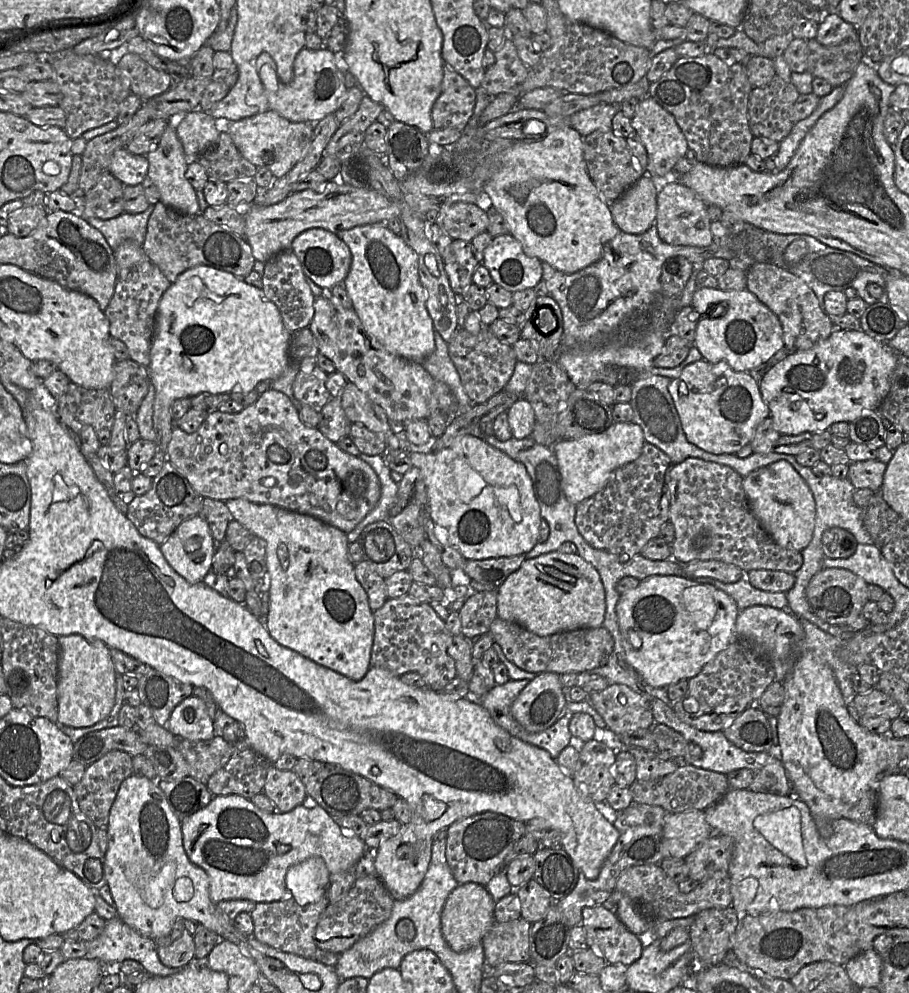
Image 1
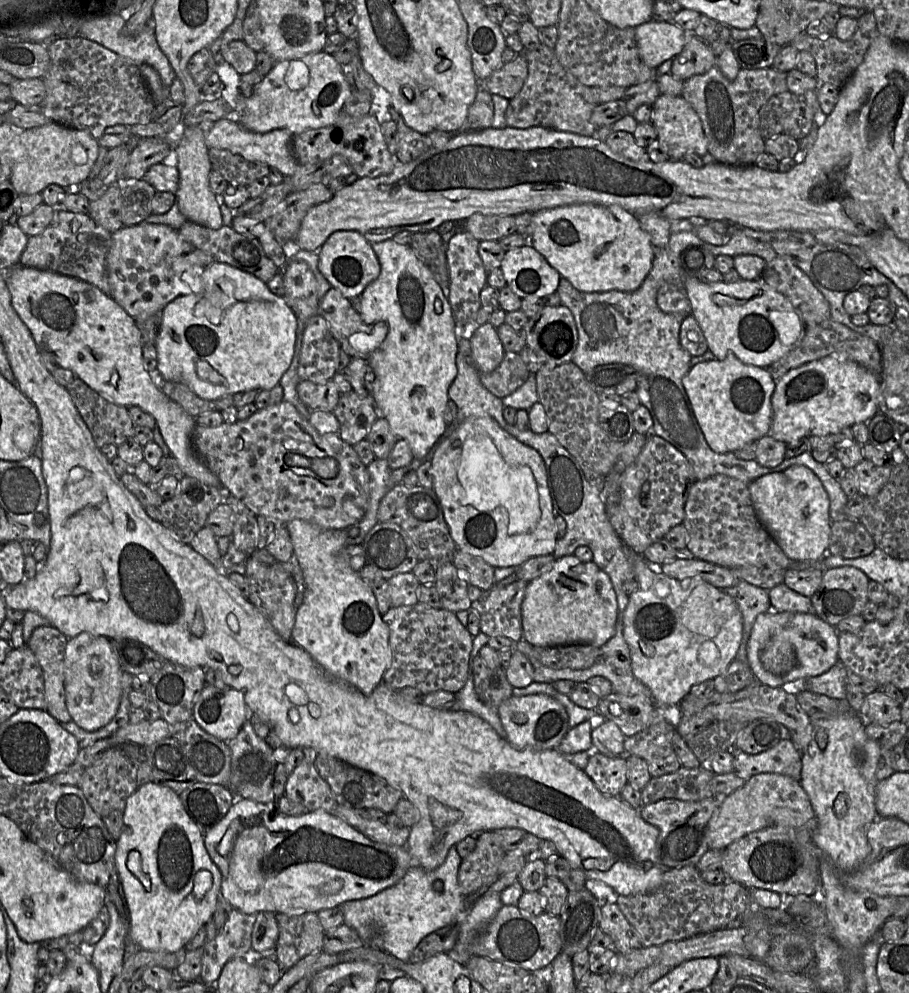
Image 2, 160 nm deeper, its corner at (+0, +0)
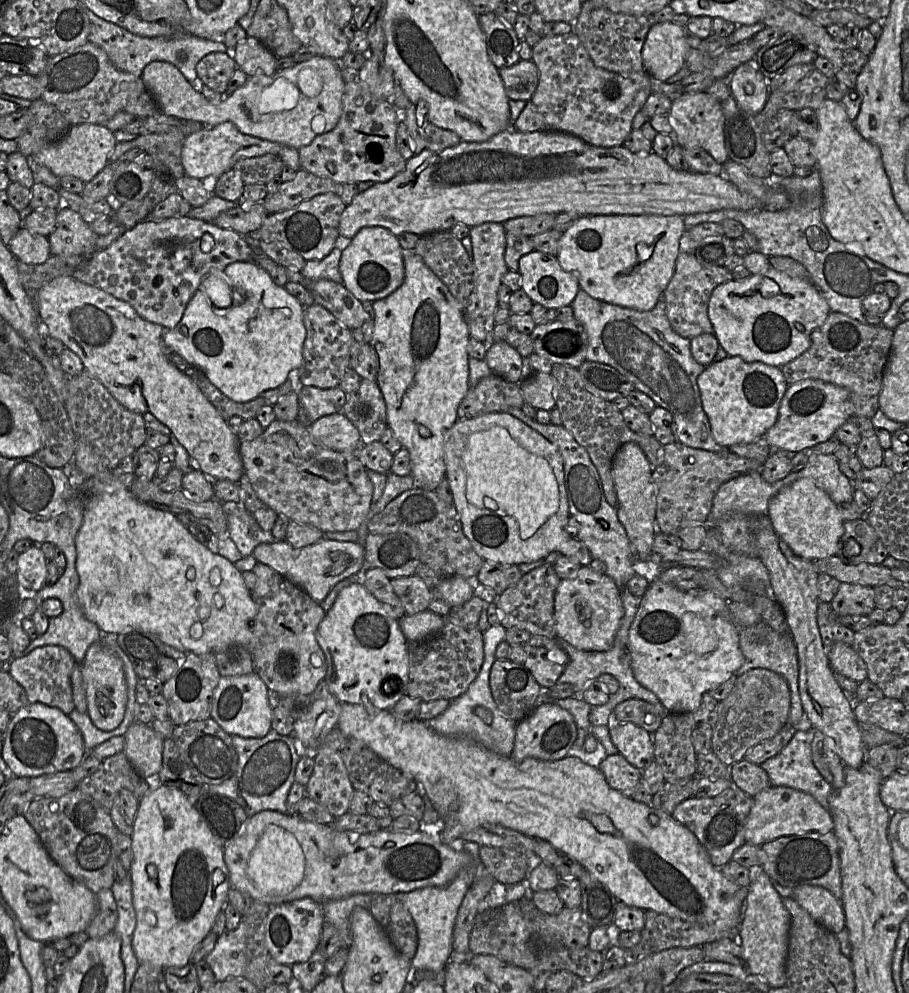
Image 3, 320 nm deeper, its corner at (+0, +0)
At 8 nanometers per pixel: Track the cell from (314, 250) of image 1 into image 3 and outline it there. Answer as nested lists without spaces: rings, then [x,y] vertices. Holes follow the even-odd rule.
[[[369,226],[361,228],[353,238],[346,241],[339,262],[342,284],[361,302],[373,302],[389,296],[397,290],[405,278],[404,253],[398,237],[386,228]]]

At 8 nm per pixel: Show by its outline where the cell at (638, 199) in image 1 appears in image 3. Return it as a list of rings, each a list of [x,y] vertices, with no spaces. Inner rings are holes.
[[[770,265],[765,272],[719,284],[708,304],[713,335],[727,355],[774,367],[782,367],[804,353],[811,346],[811,332],[825,322],[830,312],[811,280],[790,277]]]

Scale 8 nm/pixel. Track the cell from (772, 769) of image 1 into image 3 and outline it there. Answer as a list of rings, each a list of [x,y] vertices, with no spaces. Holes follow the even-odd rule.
[[[771,785],[753,796],[753,804],[745,825],[747,844],[760,846],[782,836],[804,834],[807,832],[833,832],[834,822],[828,808],[810,794],[786,787]]]

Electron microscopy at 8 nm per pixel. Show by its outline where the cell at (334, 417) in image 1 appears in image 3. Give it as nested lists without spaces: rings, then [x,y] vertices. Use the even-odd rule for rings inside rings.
[[[363,380],[357,390],[348,393],[341,413],[358,429],[362,445],[380,441],[388,427],[386,403],[376,380]]]

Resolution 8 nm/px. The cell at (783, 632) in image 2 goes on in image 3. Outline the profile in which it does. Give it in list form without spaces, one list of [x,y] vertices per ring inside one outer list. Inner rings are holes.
[[[835,642],[830,646],[827,656],[835,674],[858,683],[867,679],[867,667],[851,646]]]

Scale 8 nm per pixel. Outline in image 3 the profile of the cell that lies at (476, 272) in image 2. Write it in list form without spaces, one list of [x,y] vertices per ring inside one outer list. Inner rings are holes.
[[[484,223],[471,227],[469,237],[472,242],[472,258],[474,274],[474,290],[469,305],[462,303],[462,312],[469,327],[470,337],[486,342],[492,336],[496,325],[495,312],[498,308],[498,289],[503,276],[509,271],[505,262],[506,231],[502,223]]]

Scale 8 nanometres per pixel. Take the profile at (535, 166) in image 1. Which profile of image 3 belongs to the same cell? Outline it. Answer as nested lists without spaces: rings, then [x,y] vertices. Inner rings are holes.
[[[681,215],[581,216],[562,233],[556,258],[565,271],[576,276],[580,287],[592,298],[649,311],[673,275],[680,239],[685,232]]]

